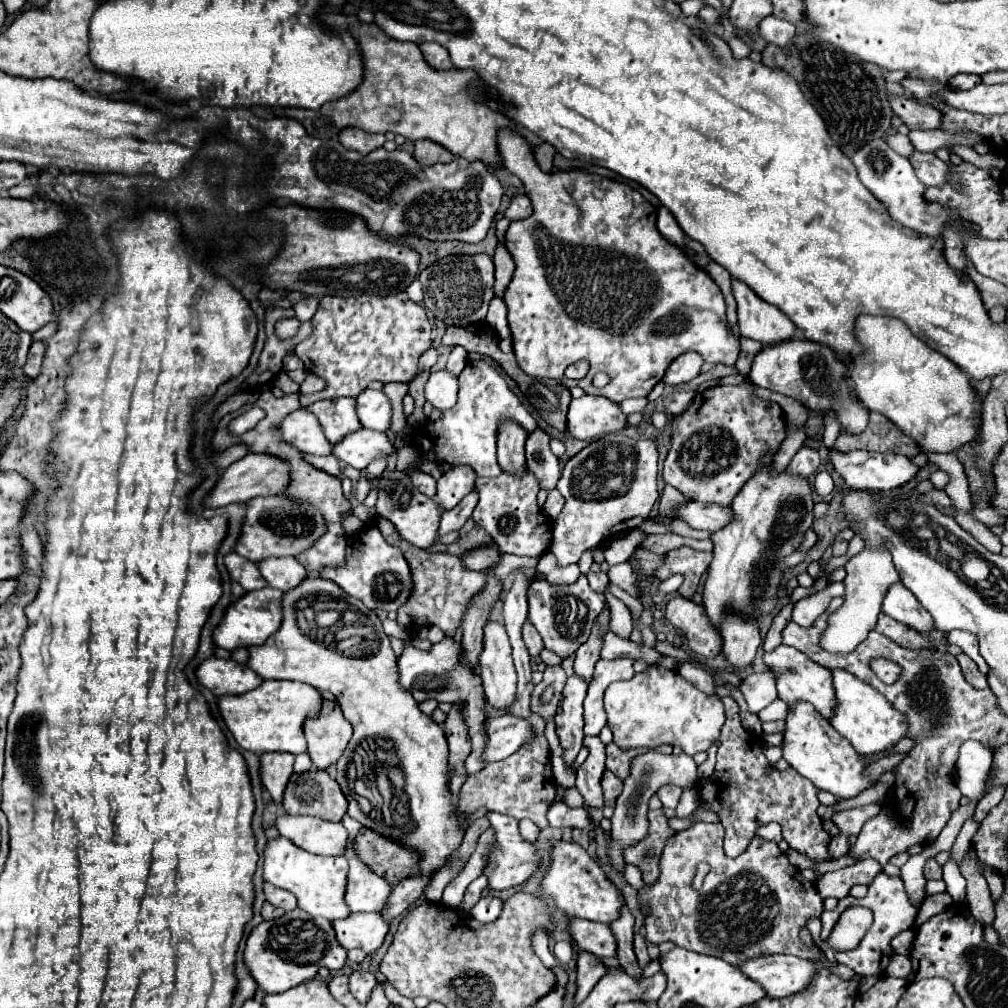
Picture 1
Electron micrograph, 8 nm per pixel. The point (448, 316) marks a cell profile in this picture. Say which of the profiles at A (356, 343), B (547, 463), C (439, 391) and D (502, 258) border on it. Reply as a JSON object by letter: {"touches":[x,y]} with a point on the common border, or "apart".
{"A":{"touches":[426,311]},"B":"apart","C":"apart","D":{"touches":[494,276]}}

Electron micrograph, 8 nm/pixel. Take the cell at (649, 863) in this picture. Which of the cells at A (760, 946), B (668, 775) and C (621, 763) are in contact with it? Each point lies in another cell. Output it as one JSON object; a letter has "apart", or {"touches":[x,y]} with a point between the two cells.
{"A":{"touches":[659,860]},"B":{"touches":[641,840]},"C":"apart"}

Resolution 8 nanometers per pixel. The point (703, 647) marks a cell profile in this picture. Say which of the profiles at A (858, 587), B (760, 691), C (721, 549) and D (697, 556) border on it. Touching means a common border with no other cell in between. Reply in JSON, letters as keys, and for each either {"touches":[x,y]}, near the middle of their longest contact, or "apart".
{"A":"apart","B":"apart","C":{"touches":[708,618]},"D":{"touches":[684,595]}}

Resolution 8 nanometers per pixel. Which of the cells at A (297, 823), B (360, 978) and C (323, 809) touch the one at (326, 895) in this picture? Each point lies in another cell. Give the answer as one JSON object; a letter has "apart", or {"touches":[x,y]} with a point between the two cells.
{"A":{"touches":[310,851]},"B":"apart","C":"apart"}

